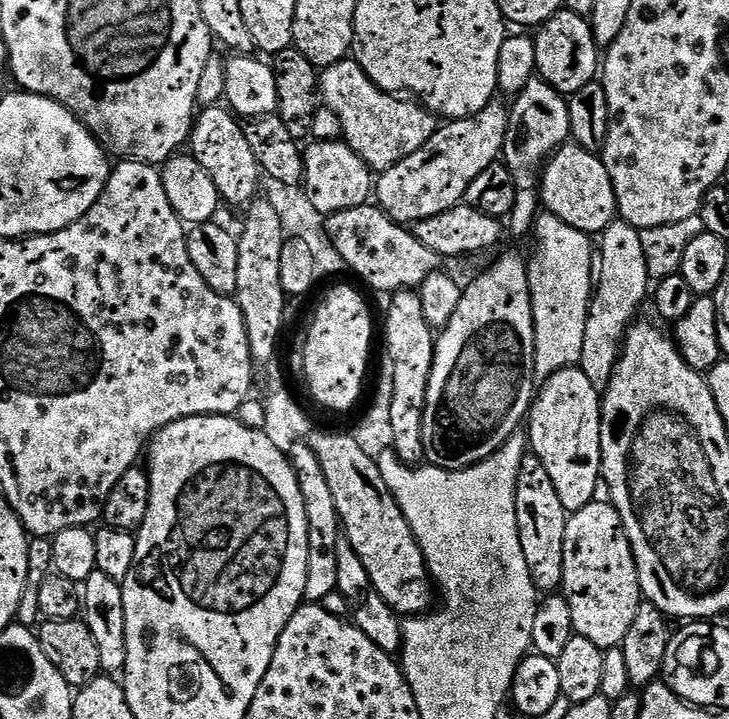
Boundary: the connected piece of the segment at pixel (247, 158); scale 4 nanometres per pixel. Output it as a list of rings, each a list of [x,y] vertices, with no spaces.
[[[210,106],[203,109],[193,123],[190,137],[191,155],[201,164],[213,179],[221,201],[232,206],[248,206],[257,199],[262,181],[262,171],[256,160],[253,141],[240,128],[237,117],[225,107]]]

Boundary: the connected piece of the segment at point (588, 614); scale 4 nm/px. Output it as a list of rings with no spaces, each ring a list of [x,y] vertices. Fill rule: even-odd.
[[[593,502],[582,510],[567,517],[568,529],[565,532],[565,572],[562,585],[563,599],[568,601],[570,614],[573,615],[575,635],[594,642],[594,646],[609,650],[619,649],[624,643],[627,632],[634,625],[642,601],[640,575],[636,573],[635,556],[627,535],[621,528],[618,513],[611,503]]]

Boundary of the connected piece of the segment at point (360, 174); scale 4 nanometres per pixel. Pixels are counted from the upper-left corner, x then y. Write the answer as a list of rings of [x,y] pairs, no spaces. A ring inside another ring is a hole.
[[[318,140],[313,147],[304,150],[304,189],[306,188],[307,203],[314,205],[316,210],[325,216],[336,215],[339,212],[350,212],[359,208],[374,192],[374,174],[367,163],[342,140]]]

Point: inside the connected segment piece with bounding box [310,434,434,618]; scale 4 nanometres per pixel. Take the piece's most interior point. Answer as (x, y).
(372, 523)

